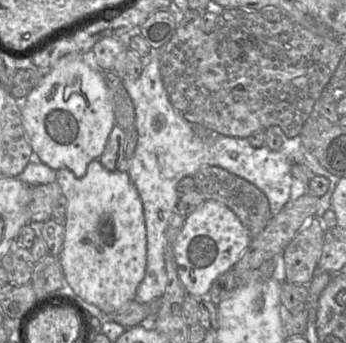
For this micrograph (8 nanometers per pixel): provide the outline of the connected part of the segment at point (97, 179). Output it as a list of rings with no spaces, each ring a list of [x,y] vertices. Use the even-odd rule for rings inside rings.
[[[92,160],[86,174],[77,178],[63,168],[56,170],[56,182],[67,199],[64,240],[59,254],[68,296],[75,302],[93,305],[102,313],[112,313],[135,300],[136,290],[146,273],[147,238],[143,204],[126,171],[109,171],[100,160]]]

